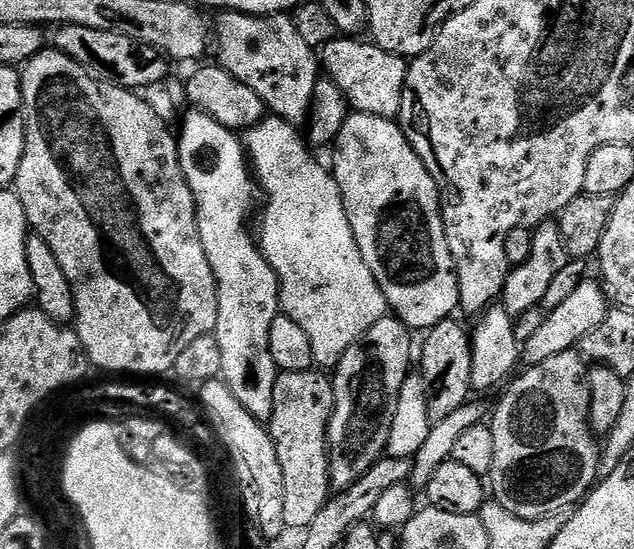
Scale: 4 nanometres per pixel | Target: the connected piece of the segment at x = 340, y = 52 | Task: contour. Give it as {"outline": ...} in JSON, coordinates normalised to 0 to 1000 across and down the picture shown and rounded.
{"outline":[[[530,69],[506,89],[506,124],[514,144],[538,157],[541,177],[562,204],[623,219],[632,200],[644,111],[614,91],[601,91],[573,69]]]}

